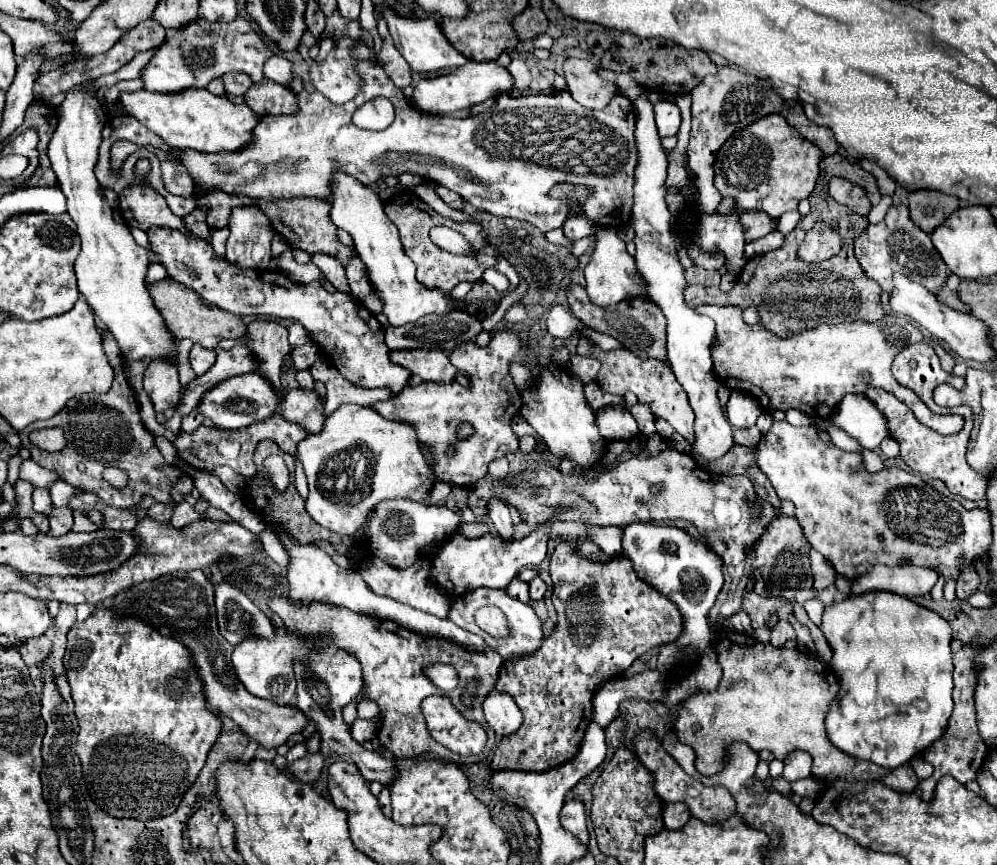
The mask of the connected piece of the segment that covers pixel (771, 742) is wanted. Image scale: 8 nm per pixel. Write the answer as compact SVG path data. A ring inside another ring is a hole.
M721 629L715 633L713 639L713 651L717 653L717 663L723 669L723 679L713 693L699 693L691 695L685 699L679 707L679 717L675 721L675 731L677 739L697 753L697 771L703 775L715 775L725 767L725 759L729 755L729 745L735 741L747 743L755 753L767 749L771 751L777 759L785 759L787 753L795 749L803 749L811 753L813 757L813 777L817 779L843 779L847 783L857 783L857 781L875 781L881 779L881 775L887 773L887 769L871 763L871 761L861 761L855 759L843 751L839 751L827 737L825 733L825 715L829 711L829 701L837 697L839 691L839 681L831 673L829 665L819 661L817 655L813 653L803 653L797 647L773 647L773 645L763 645L751 635L741 635L739 631L733 629Z

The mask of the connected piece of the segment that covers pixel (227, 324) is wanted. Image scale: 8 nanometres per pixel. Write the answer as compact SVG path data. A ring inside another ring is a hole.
M163 279L159 283L149 285L149 293L157 305L157 309L163 313L165 323L173 335L177 335L177 341L191 339L193 343L199 343L207 349L217 349L221 339L243 339L247 335L247 325L241 317L229 315L229 311L221 311L219 307L213 307L211 303L205 303L195 291L189 291L189 287L181 287L173 279Z

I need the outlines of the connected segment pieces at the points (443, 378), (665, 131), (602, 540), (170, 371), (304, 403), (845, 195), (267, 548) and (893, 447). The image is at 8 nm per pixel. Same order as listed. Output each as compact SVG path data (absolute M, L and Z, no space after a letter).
M425 349L391 351L389 359L409 369L413 375L419 375L423 381L451 383L457 373L457 369L451 365L449 357L443 351L425 351Z
M659 101L653 105L655 123L659 137L673 137L681 125L681 111L671 101Z
M585 523L585 531L587 531L587 539L597 543L597 547L601 547L601 551L605 551L605 555L613 557L621 553L621 537L623 537L623 529L621 527L603 527L603 525L589 525Z
M165 359L151 361L145 371L143 391L149 395L157 413L165 413L171 407L177 407L181 399L181 383L177 375L177 365Z
M291 389L285 393L279 415L293 423L299 423L309 433L321 431L325 423L325 407L315 389Z
M833 177L829 181L829 193L837 203L847 205L851 211L855 211L859 215L867 215L871 211L871 203L867 199L865 189L855 183L849 183L847 179Z
M266 527L259 535L263 549L266 554L277 564L286 568L289 558L285 549L279 543L276 535L270 527Z
M885 437L885 439L883 439L883 443L879 445L879 449L881 449L881 455L883 455L885 459L893 459L893 457L897 457L897 455L899 455L897 441L895 441L895 439L891 439L891 437Z

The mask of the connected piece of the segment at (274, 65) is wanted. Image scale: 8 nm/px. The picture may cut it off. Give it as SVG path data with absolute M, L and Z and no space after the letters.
M273 55L267 63L265 63L265 77L279 83L279 85L289 85L293 81L293 65L289 59Z

